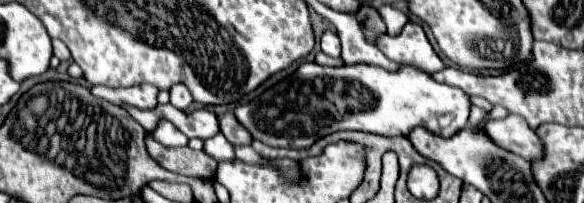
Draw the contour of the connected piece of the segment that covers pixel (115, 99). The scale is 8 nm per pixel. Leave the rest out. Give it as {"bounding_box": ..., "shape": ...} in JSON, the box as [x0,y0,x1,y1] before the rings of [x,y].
{"bounding_box":[90,85,158,109],"shape":[[[136,85],[128,89],[110,89],[110,87],[90,87],[90,93],[94,97],[100,97],[104,101],[110,101],[112,105],[134,105],[138,109],[154,109],[158,105],[156,95],[158,89],[152,85]]]}

